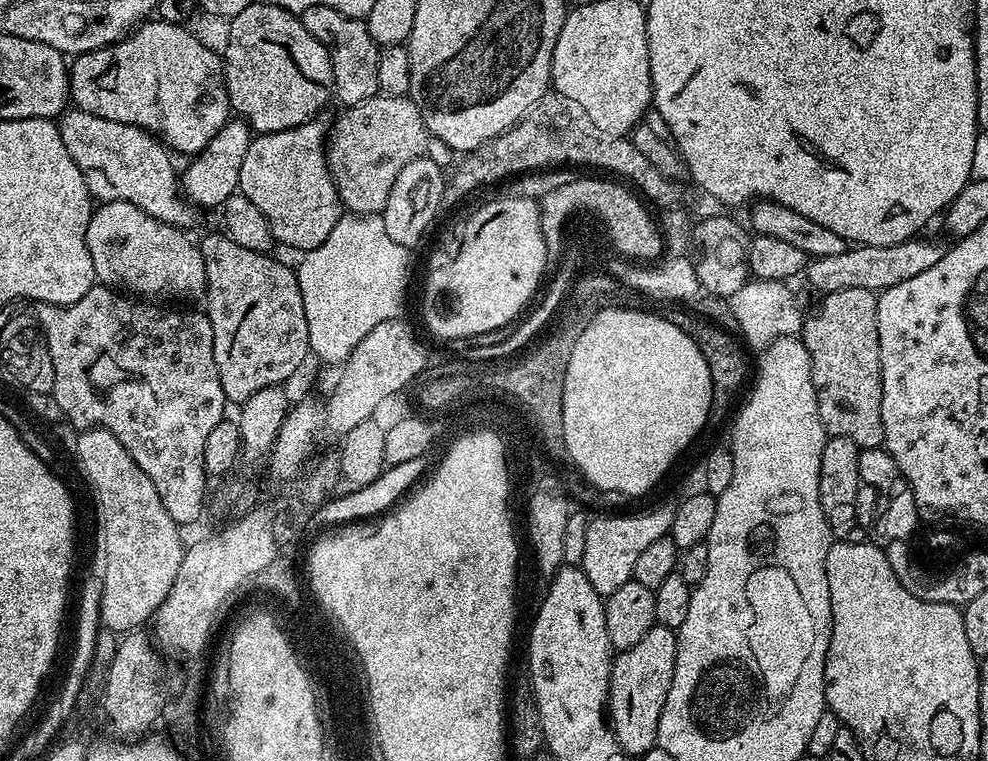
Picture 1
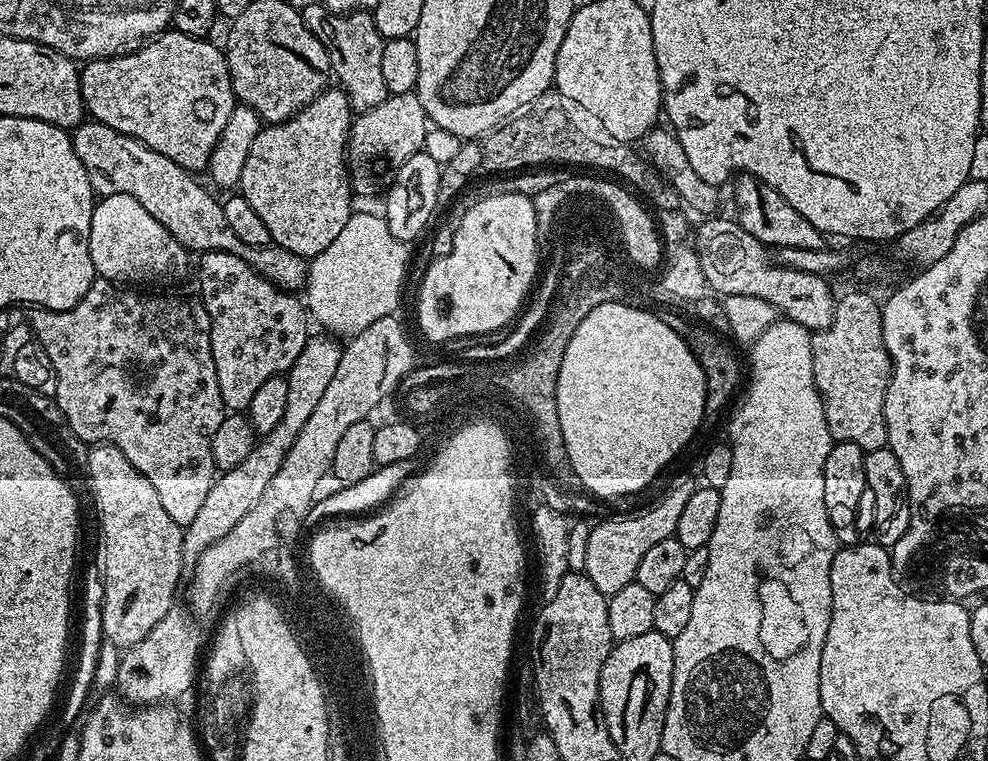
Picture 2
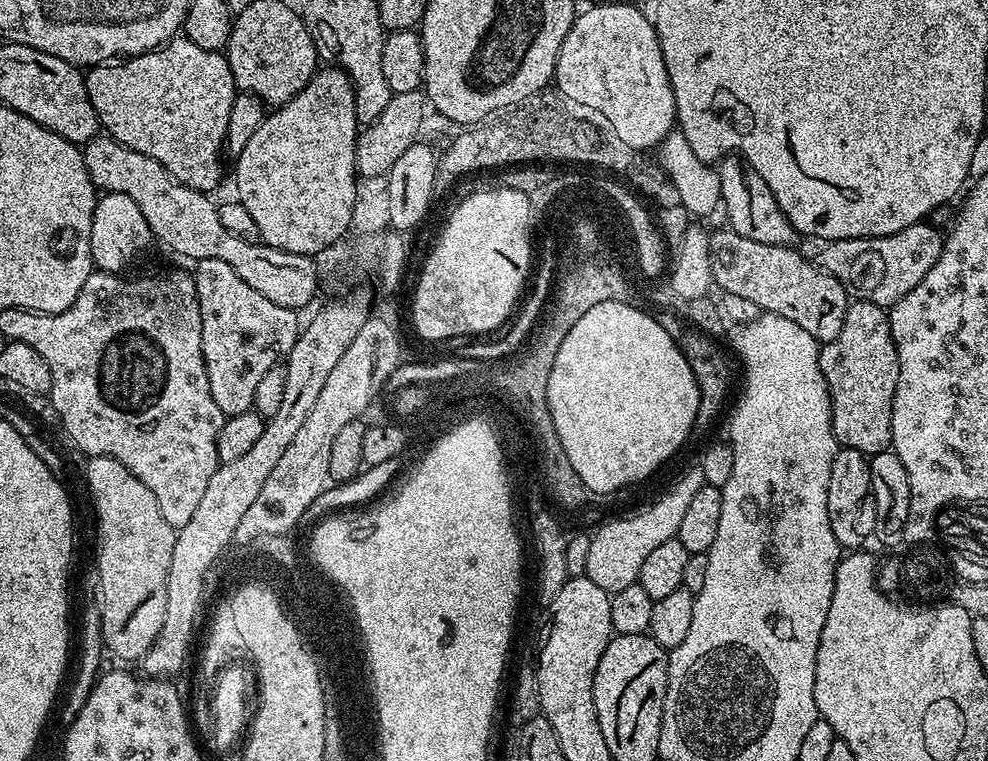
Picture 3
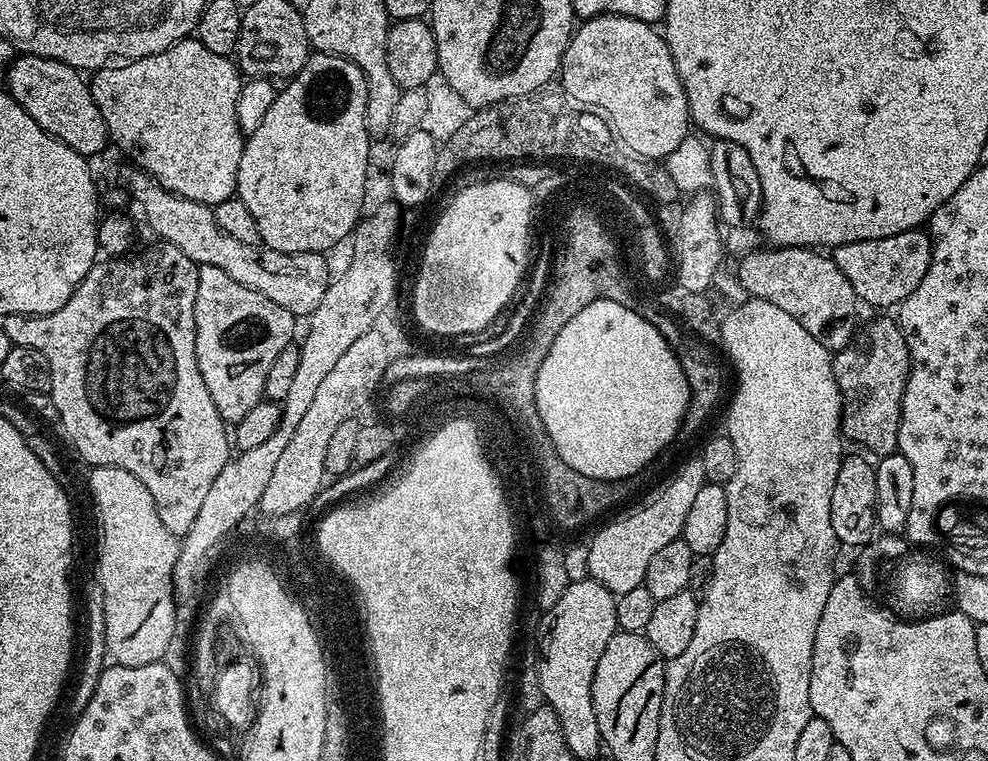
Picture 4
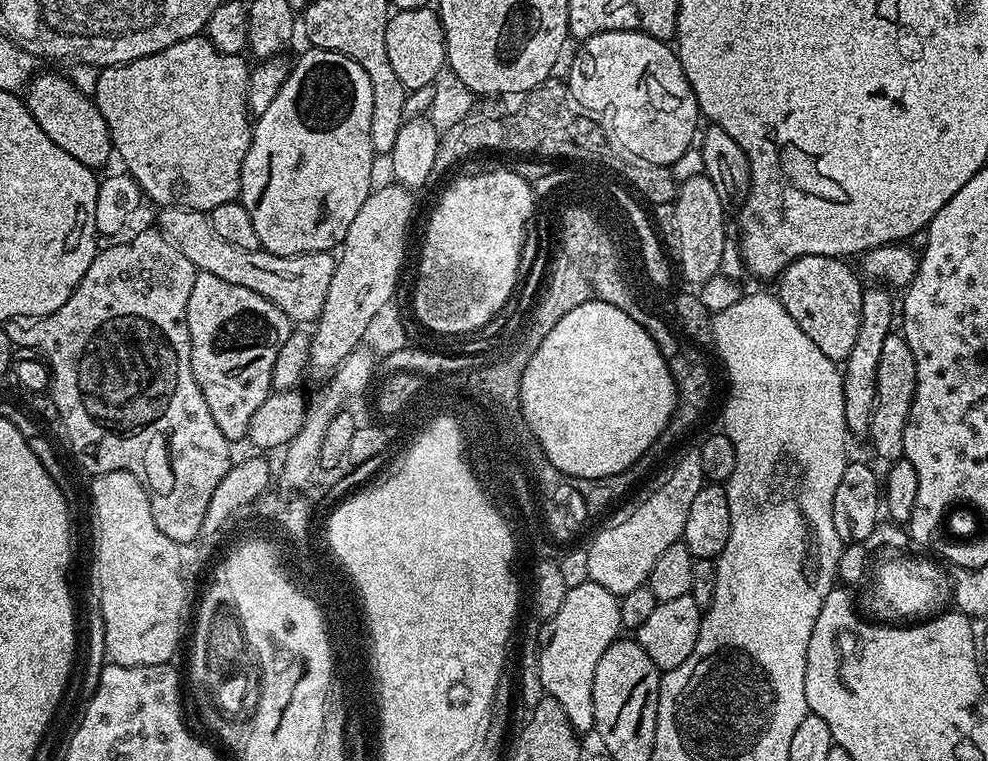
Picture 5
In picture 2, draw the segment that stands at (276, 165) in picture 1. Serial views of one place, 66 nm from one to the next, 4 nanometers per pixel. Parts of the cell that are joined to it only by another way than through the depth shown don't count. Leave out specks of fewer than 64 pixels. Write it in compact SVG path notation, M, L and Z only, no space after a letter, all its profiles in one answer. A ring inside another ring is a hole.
M329 86L298 114L281 124L261 127L246 166L242 166L239 195L254 206L270 230L272 244L311 258L322 254L351 218L354 193L348 175L348 131L354 113L343 88Z

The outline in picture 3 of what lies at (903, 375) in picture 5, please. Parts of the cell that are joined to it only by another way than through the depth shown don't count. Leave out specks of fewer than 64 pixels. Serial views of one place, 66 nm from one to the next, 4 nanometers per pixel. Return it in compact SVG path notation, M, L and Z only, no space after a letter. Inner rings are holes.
M853 299L846 310L846 318L838 338L827 341L820 349L820 369L828 383L832 399L832 433L837 445L853 448L871 458L879 452L886 452L892 446L892 403L894 390L898 386L898 350L890 330L888 312L874 302Z

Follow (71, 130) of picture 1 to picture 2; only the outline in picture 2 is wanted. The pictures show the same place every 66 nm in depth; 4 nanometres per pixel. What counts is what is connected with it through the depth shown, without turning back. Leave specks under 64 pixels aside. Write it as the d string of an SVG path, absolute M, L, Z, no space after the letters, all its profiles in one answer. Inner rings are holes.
M93 119L76 125L71 137L74 154L78 154L82 166L86 166L86 178L90 178L90 186L97 197L130 194L138 198L139 204L149 214L154 214L154 218L158 218L158 222L162 222L162 226L166 226L166 230L170 230L170 234L174 234L176 241L189 253L229 252L245 260L259 276L281 290L300 290L305 287L309 265L305 257L290 254L290 250L275 246L246 246L246 242L241 242L234 230L230 230L223 203L219 199L216 201L196 181L193 173L178 166L178 162L170 162L166 154L158 154L158 150L150 150L150 146L126 134L118 134L118 130L110 130L110 126Z

